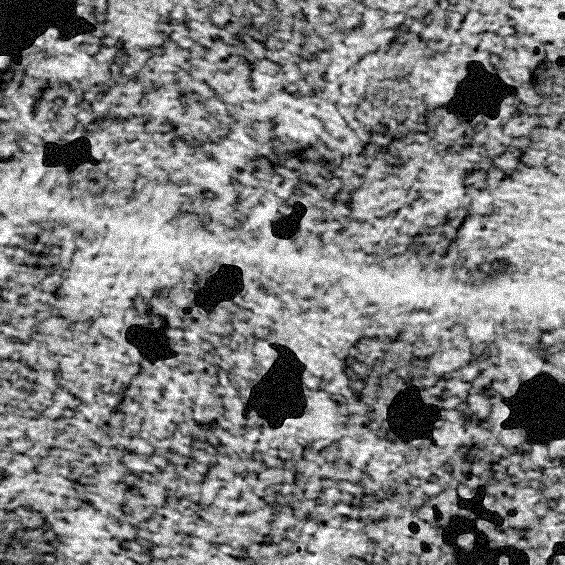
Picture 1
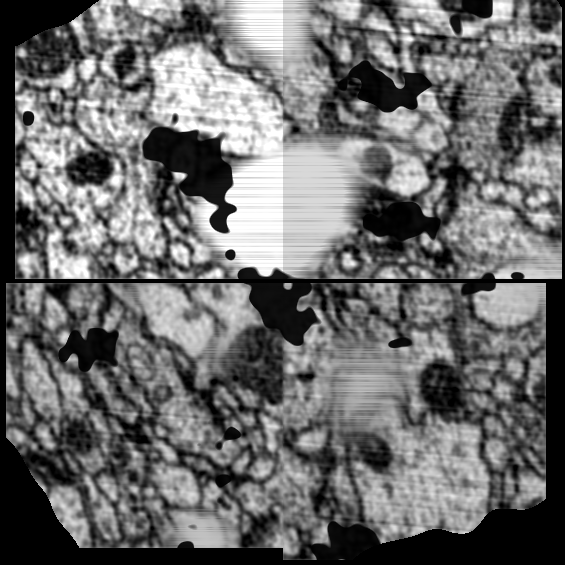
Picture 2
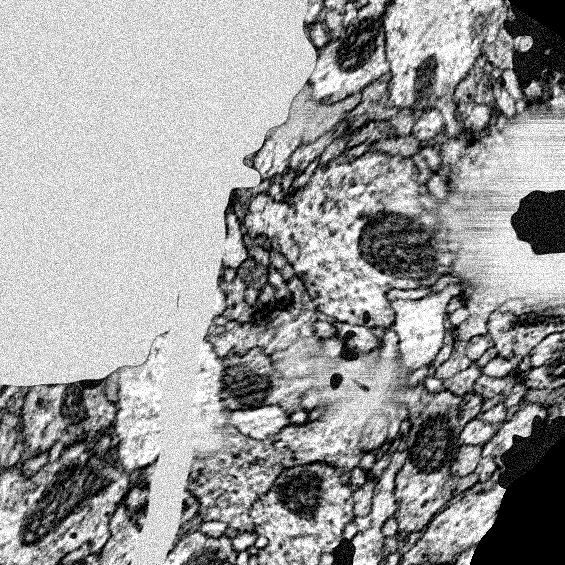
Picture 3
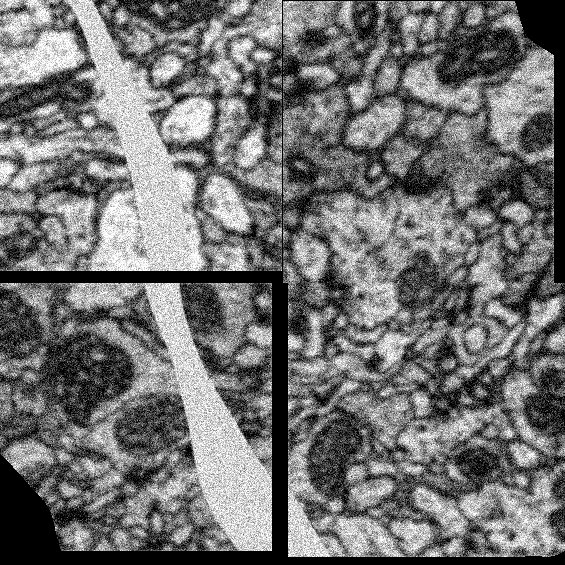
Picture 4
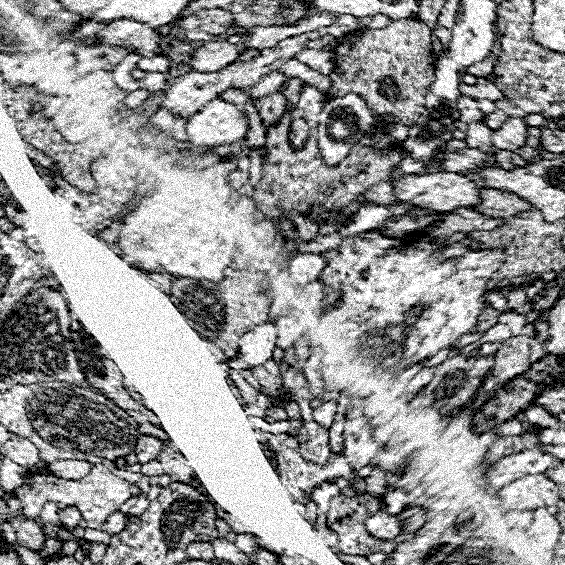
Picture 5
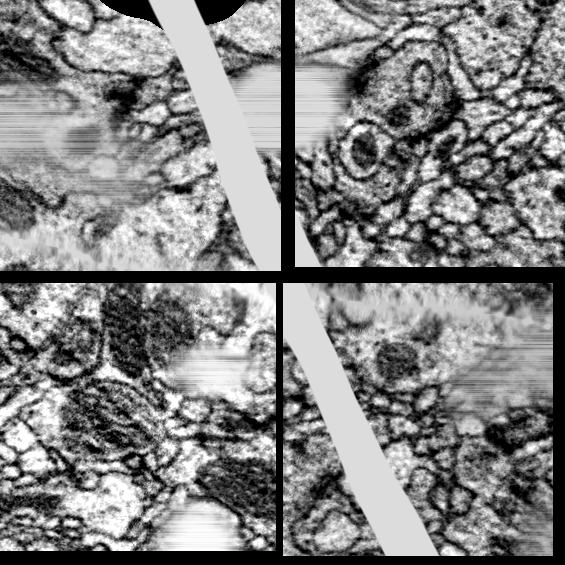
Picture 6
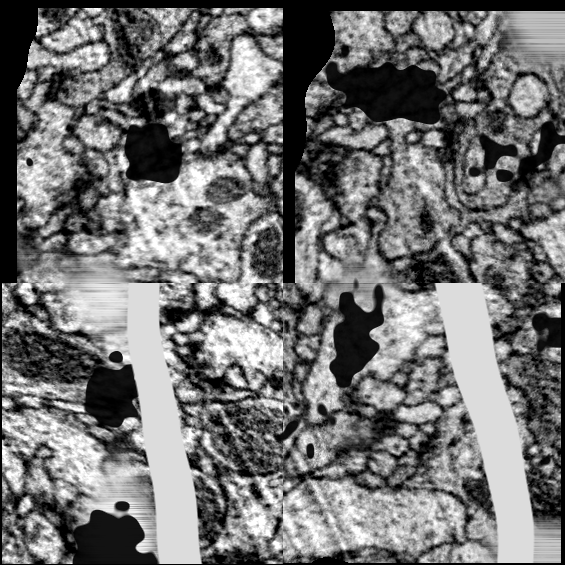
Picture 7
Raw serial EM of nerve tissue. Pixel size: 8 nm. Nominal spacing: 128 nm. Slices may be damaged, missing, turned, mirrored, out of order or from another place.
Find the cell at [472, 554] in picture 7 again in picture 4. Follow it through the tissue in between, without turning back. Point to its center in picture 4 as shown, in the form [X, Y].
[19, 28]

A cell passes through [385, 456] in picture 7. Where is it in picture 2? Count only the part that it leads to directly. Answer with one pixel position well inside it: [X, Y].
[429, 137]

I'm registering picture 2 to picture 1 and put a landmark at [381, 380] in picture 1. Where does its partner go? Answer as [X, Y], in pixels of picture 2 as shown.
[254, 366]

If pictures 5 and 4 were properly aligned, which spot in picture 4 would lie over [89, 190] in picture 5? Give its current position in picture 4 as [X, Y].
[54, 235]

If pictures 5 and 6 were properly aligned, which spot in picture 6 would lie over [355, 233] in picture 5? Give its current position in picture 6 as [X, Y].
[386, 235]

